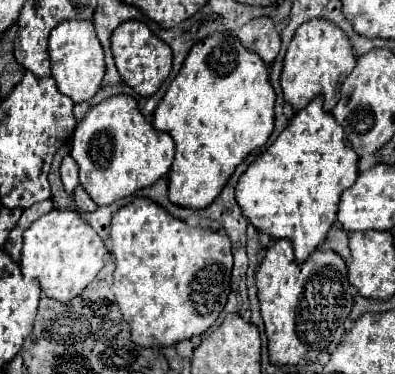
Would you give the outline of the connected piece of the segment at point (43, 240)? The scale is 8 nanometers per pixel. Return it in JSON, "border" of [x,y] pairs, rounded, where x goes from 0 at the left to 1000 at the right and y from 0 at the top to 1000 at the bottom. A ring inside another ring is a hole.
{"border":[[[132,559],[61,618],[51,714],[66,741],[91,741],[101,751],[101,767],[122,794],[167,810],[172,799],[203,789],[223,757],[233,757],[243,730],[263,714],[268,676],[273,666],[263,644],[197,564]]]}

